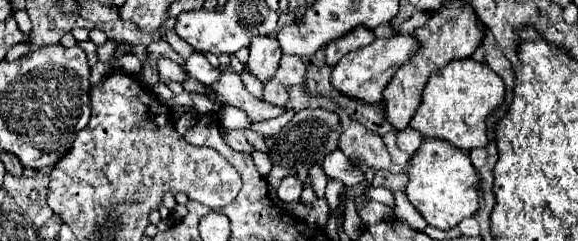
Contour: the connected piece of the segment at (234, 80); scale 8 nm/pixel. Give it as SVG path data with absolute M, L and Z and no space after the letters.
M223 72L223 76L209 86L209 92L205 94L209 100L217 100L217 104L231 104L249 114L251 120L269 120L273 116L281 116L287 108L277 108L271 104L265 104L263 100L257 100L251 96L237 72Z

